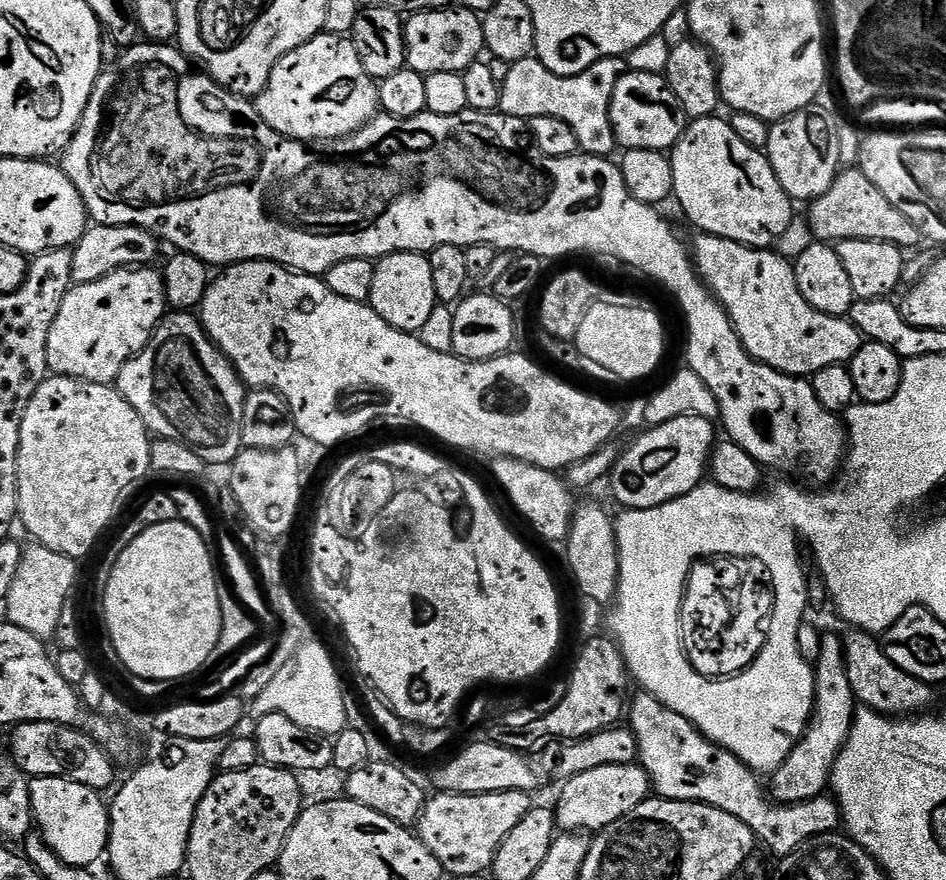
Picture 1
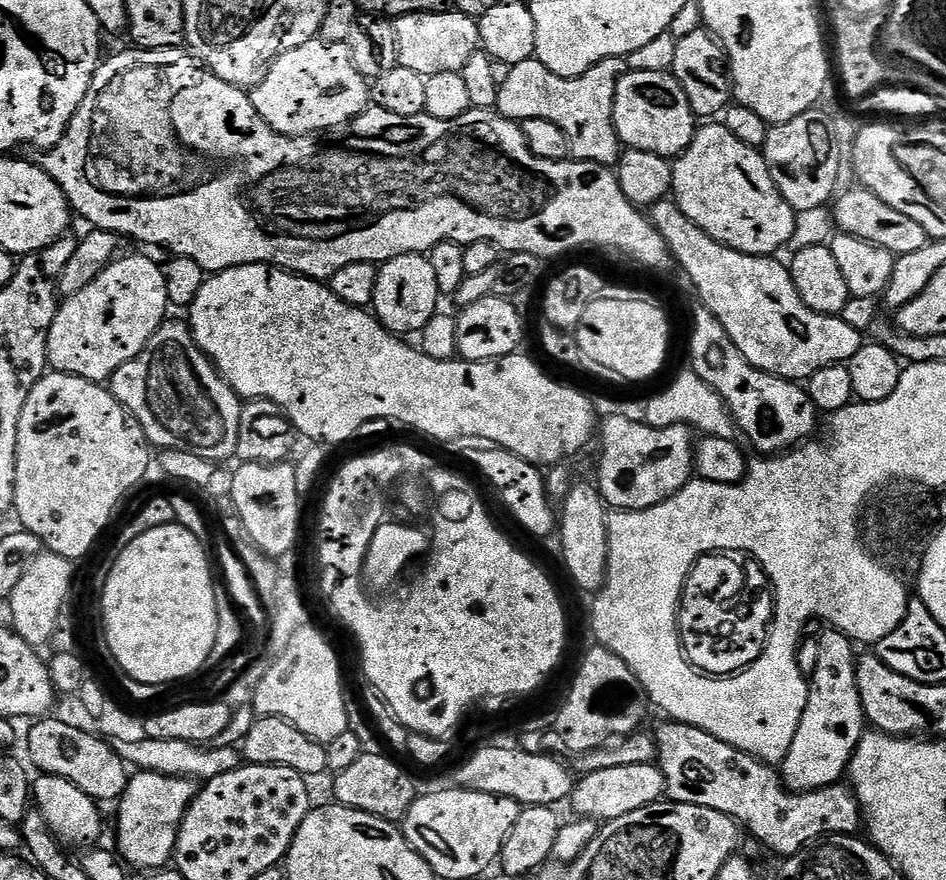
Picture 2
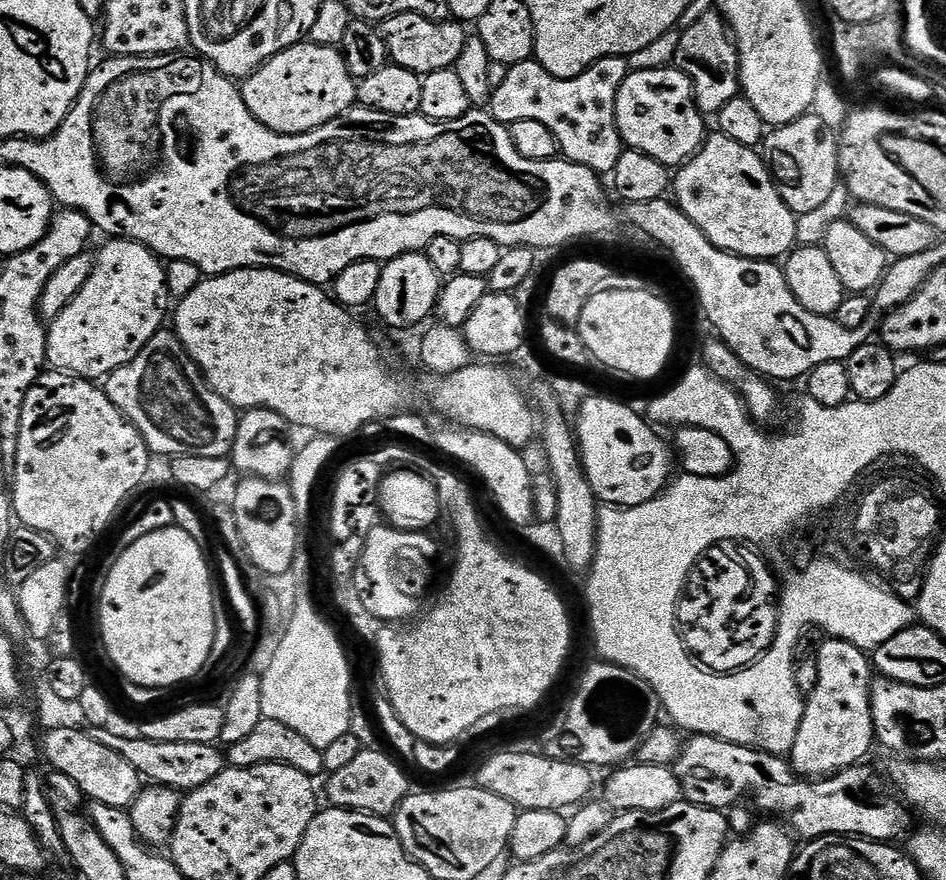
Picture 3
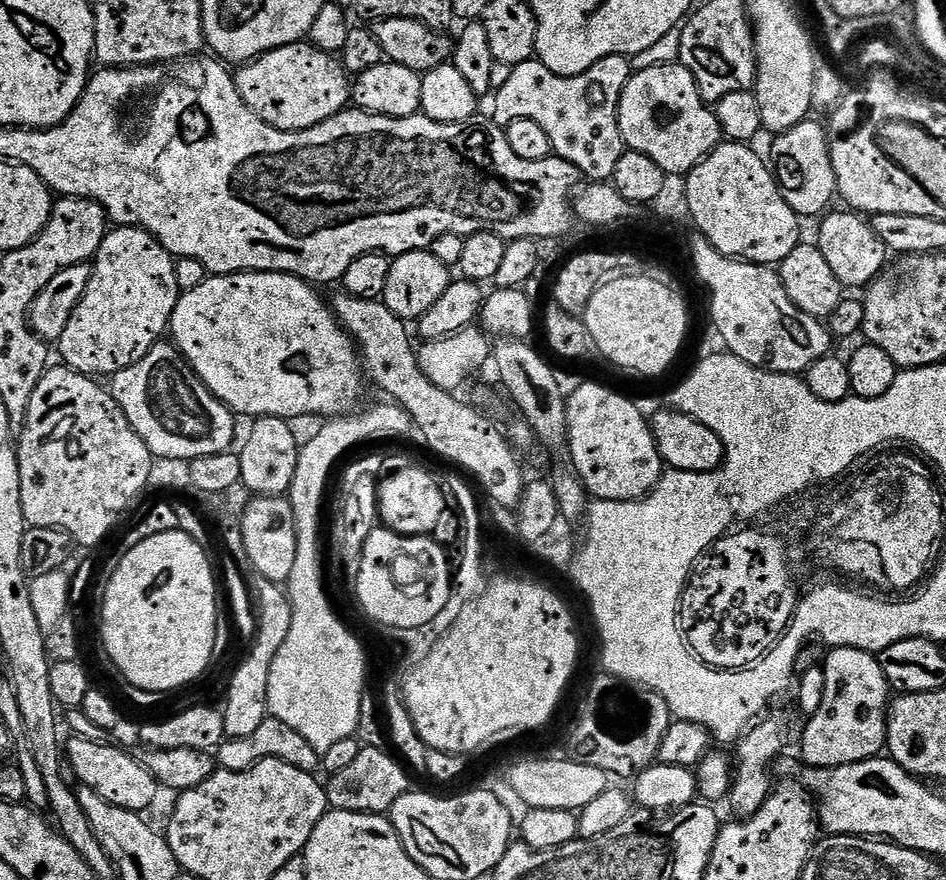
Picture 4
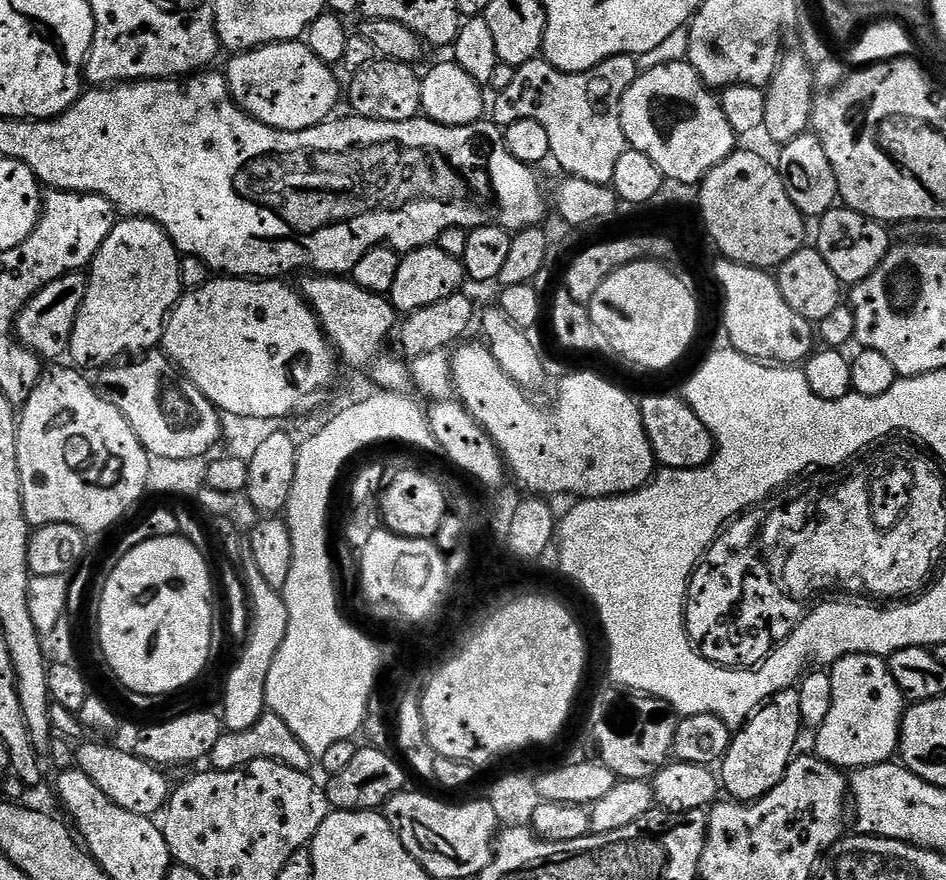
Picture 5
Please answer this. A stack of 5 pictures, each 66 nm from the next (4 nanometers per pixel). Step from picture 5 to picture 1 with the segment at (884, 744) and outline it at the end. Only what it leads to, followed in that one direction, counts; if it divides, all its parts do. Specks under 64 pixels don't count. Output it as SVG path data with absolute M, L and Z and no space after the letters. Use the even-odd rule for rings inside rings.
M825 631L822 635L822 654L814 666L816 673L816 707L808 722L804 737L782 762L778 771L771 773L770 796L778 804L801 804L821 795L829 787L832 767L852 728L852 717L858 711L856 695L852 693L850 678L846 676L844 642L839 635Z

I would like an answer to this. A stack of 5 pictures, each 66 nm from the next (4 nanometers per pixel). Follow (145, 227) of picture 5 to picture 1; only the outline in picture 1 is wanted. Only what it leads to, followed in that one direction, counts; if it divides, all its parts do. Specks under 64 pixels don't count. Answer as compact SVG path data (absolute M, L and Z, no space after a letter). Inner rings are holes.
M155 267L119 268L89 284L78 284L69 288L58 318L50 326L46 342L46 358L49 373L69 376L75 380L89 380L95 384L111 385L120 375L122 366L133 360L148 344L156 327L166 315L164 278Z

